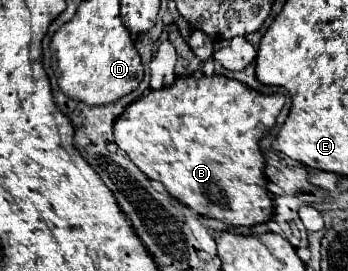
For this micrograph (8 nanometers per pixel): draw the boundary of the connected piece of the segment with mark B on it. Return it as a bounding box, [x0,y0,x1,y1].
[115,75,283,227]

